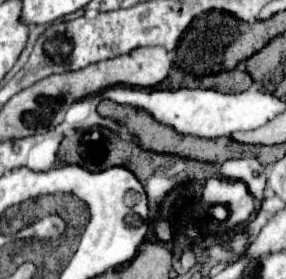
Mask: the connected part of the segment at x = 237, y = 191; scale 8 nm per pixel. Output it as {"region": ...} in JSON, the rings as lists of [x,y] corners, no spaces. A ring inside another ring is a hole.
{"region":[[[211,178],[205,184],[203,190],[203,206],[211,206],[211,204],[223,204],[229,208],[229,218],[215,226],[207,226],[209,232],[227,232],[231,228],[235,228],[237,224],[245,222],[255,204],[253,204],[253,196],[249,194],[247,186],[243,182],[233,182],[233,180],[225,180],[225,178]]]}

